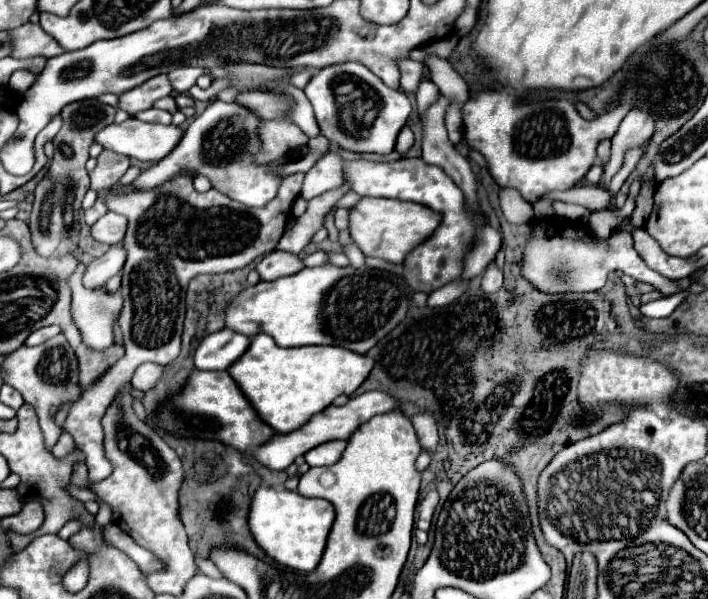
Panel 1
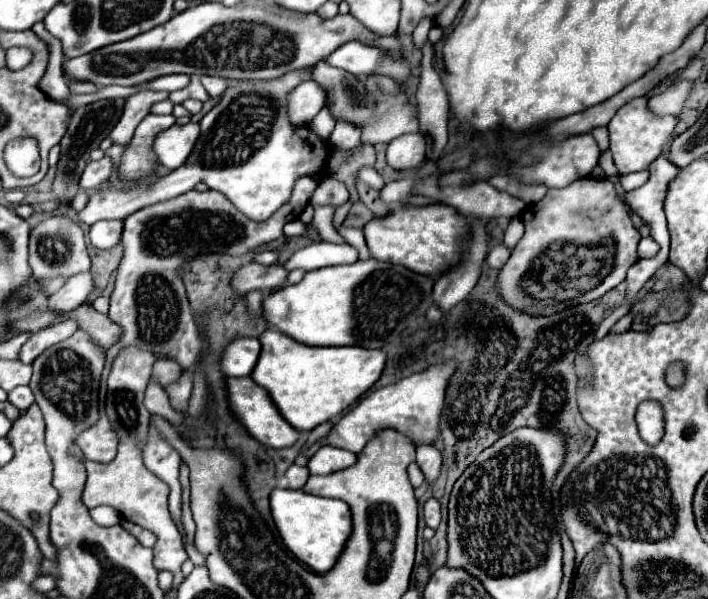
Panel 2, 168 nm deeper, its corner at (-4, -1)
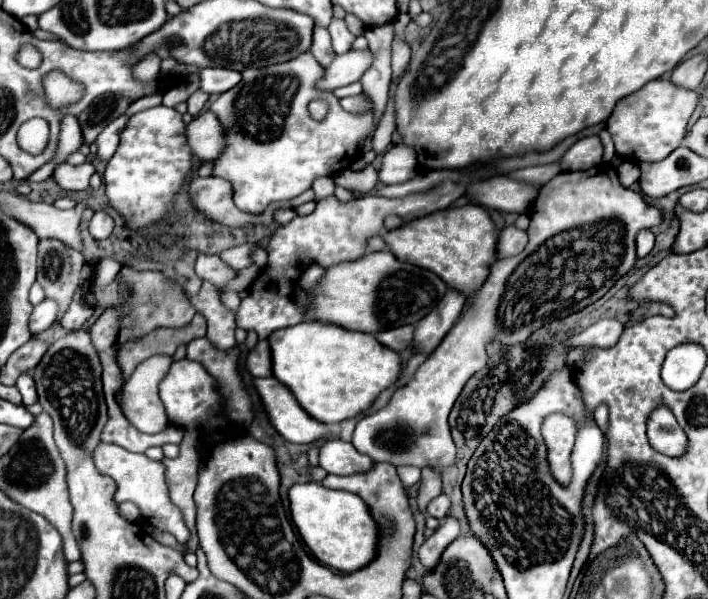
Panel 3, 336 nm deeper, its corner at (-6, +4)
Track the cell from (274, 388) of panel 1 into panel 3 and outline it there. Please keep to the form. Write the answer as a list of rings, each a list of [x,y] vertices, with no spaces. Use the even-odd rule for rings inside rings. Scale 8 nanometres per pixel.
[[[301,321],[297,325],[277,329],[269,335],[269,345],[273,363],[271,369],[275,379],[291,389],[303,411],[307,411],[313,419],[321,423],[339,423],[343,419],[355,417],[359,411],[367,409],[381,391],[391,387],[401,371],[399,353],[381,345],[373,335],[339,329],[337,325],[327,325],[319,321]]]

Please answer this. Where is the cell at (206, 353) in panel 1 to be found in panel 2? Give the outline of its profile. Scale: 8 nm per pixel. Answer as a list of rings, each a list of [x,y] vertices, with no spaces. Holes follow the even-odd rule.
[[[237,338],[223,354],[225,376],[251,376],[261,352],[261,342],[257,338]]]

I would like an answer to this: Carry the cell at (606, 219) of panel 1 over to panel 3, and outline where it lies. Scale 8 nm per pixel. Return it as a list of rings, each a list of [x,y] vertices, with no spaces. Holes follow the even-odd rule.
[[[623,161],[619,167],[617,167],[617,173],[619,173],[619,179],[625,187],[631,187],[633,183],[639,181],[641,177],[641,169],[637,163],[631,163],[631,161]]]

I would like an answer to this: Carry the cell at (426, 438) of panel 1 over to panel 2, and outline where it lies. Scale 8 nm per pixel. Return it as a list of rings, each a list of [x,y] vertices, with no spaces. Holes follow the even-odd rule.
[[[417,446],[417,464],[425,474],[425,482],[433,484],[441,474],[441,452],[435,446]]]

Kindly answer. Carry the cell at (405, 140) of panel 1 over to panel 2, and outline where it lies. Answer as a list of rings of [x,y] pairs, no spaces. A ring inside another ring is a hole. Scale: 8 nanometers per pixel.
[[[405,134],[387,146],[387,164],[393,170],[413,170],[425,160],[423,134]]]

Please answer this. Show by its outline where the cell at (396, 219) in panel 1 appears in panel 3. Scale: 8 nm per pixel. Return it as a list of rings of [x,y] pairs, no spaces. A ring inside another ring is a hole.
[[[481,205],[451,207],[437,213],[419,217],[417,221],[407,221],[405,225],[381,233],[385,245],[399,261],[417,265],[437,273],[447,287],[459,289],[469,295],[477,291],[489,275],[489,267],[495,259],[495,225]]]

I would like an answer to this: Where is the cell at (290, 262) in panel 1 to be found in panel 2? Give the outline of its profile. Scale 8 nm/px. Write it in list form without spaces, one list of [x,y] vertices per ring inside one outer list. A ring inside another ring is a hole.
[[[247,264],[235,270],[231,276],[231,288],[237,296],[247,296],[253,290],[267,290],[273,286],[283,284],[287,278],[287,270],[279,264],[273,266],[261,266],[261,264]]]

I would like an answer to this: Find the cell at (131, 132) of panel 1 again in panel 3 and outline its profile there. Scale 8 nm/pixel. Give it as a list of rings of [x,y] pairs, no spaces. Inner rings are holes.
[[[211,111],[193,117],[193,121],[185,127],[185,137],[193,157],[201,161],[215,159],[225,149],[225,131]]]

